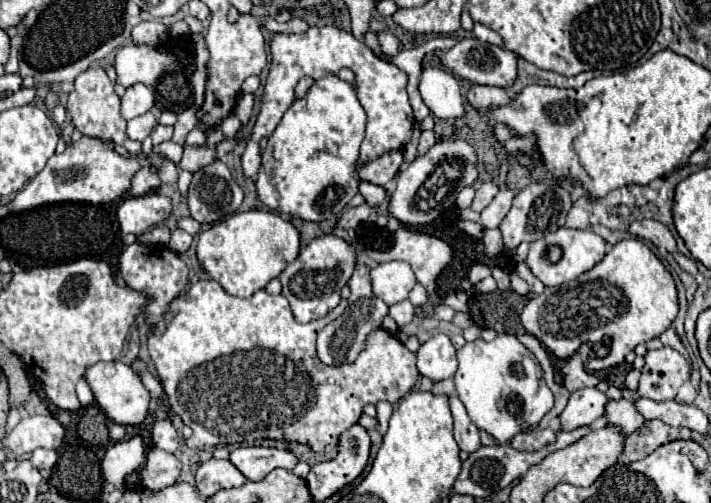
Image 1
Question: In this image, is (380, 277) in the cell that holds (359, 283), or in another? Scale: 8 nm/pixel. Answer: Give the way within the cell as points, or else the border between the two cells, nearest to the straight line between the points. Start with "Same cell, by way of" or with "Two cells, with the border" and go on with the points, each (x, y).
Two cells, with the border (370, 269), (370, 280), (373, 293), (379, 299), (382, 299), (389, 306)

